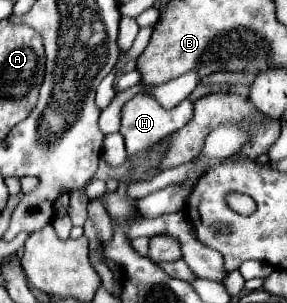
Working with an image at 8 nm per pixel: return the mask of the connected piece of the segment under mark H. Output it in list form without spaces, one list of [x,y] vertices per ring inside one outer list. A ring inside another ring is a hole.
[[[135,95],[125,107],[123,107],[123,123],[121,123],[121,135],[125,137],[127,155],[145,155],[151,147],[155,147],[159,141],[169,137],[173,131],[179,131],[189,119],[193,117],[193,103],[185,99],[179,103],[173,111],[165,111],[155,99],[149,99],[147,95]]]

